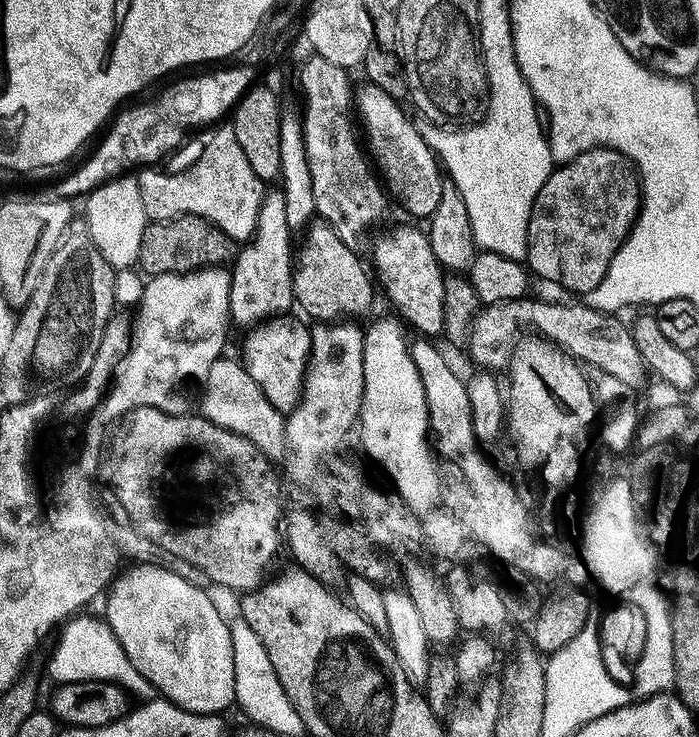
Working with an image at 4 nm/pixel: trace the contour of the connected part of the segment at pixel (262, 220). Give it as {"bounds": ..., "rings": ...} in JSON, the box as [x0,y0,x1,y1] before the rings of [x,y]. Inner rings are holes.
{"bounds":[231,188,295,330],"rings":[[[276,188],[270,194],[264,196],[263,206],[260,208],[258,226],[256,232],[243,247],[245,248],[238,256],[236,266],[232,268],[231,284],[231,321],[250,330],[262,323],[267,323],[285,315],[291,307],[295,307],[295,271],[294,271],[294,248],[292,252],[292,231],[286,219],[286,198],[281,189]]]}

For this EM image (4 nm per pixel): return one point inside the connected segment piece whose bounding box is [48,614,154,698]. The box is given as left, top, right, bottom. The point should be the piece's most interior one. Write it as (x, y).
(88, 651)

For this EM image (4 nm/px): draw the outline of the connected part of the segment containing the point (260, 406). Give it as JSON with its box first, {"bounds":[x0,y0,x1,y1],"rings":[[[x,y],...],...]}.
{"bounds":[204,358,293,465],"rings":[[[222,358],[210,370],[206,387],[208,393],[204,396],[204,412],[207,423],[214,424],[227,432],[233,432],[242,440],[248,440],[254,447],[259,448],[273,465],[287,461],[293,455],[290,438],[287,436],[285,413],[280,412],[262,394],[258,382],[250,378],[247,367],[243,363]]]}

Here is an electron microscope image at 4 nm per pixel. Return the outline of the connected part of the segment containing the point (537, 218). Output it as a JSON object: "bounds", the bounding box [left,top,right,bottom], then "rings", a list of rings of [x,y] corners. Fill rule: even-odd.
{"bounds":[526,148,642,294],"rings":[[[611,148],[584,152],[567,168],[568,172],[549,178],[534,202],[526,264],[535,275],[568,292],[587,294],[606,278],[616,252],[635,225],[642,200],[633,169]]]}

